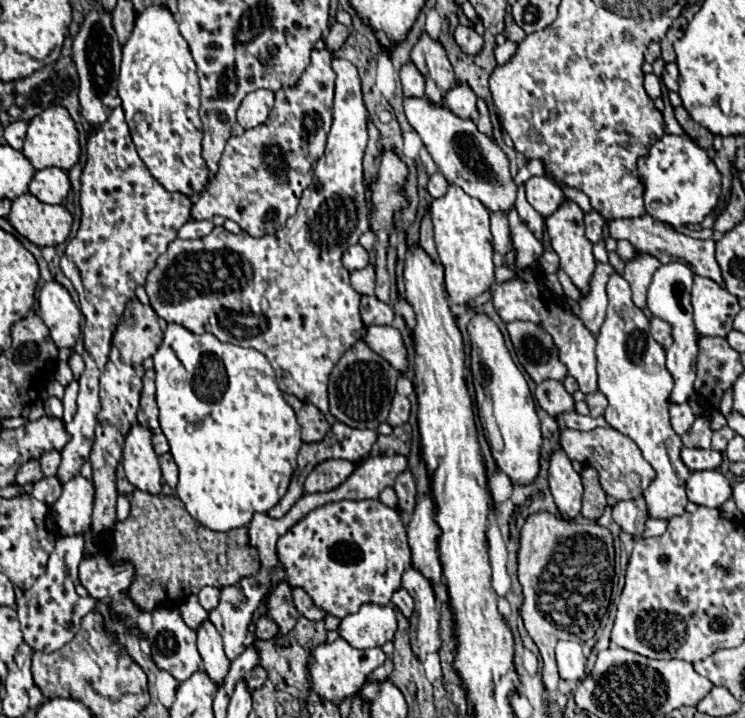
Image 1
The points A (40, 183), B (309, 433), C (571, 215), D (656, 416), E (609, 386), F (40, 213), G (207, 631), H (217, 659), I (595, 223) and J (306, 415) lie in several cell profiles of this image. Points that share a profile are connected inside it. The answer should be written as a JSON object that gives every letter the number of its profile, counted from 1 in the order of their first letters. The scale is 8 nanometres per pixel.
{"A":1,"B":2,"C":3,"D":4,"E":4,"F":5,"G":6,"H":6,"I":7,"J":2}

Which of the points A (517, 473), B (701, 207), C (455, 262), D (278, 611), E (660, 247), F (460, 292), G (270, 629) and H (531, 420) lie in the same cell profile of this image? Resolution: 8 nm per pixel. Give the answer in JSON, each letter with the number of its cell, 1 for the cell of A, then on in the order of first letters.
{"A":1,"B":2,"C":3,"D":4,"E":5,"F":3,"G":6,"H":1}

